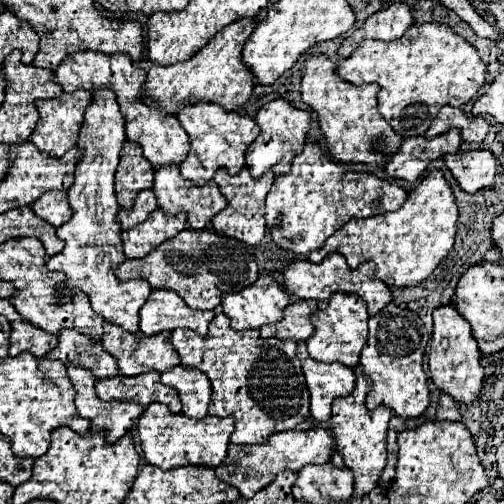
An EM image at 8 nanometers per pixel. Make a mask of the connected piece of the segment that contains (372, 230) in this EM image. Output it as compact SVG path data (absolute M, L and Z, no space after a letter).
M432 170L406 198L402 208L386 212L380 216L350 220L338 230L320 250L314 250L308 260L320 264L328 254L338 252L346 258L348 266L354 270L362 262L372 260L376 264L376 276L388 286L418 286L424 282L442 258L450 252L456 234L458 208L454 194L442 174L442 170Z

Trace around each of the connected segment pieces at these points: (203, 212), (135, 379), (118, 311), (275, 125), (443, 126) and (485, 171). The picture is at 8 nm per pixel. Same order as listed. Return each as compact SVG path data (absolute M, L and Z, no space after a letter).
M168 166L168 168L160 168L156 170L156 178L154 178L154 192L158 198L158 206L162 208L162 212L166 212L168 216L176 216L178 212L186 212L188 214L188 226L192 230L206 230L210 220L224 210L226 200L220 194L218 186L214 182L208 182L206 186L196 188L190 180L184 180L180 176L178 166Z
M146 372L144 376L114 376L112 380L96 382L96 394L100 400L118 400L118 402L136 402L148 406L152 402L162 402L172 414L182 410L180 398L174 388L166 388L160 382L160 372Z
M96 88L92 92L92 102L86 108L84 122L78 136L78 146L84 152L76 166L76 182L68 190L68 200L72 204L74 216L68 224L58 228L58 238L64 240L64 250L48 258L50 270L60 270L68 278L68 286L84 292L90 298L90 306L108 322L118 324L128 332L138 332L138 310L144 306L146 296L152 292L150 284L144 280L120 282L114 274L114 264L110 260L110 248L122 248L120 222L116 220L120 206L114 192L114 172L118 166L118 152L124 146L124 126L126 120L120 114L116 94L110 88Z
M278 98L264 104L258 114L256 122L260 126L260 136L248 146L246 150L246 166L254 178L260 178L264 172L274 172L276 176L288 174L292 166L292 158L304 150L306 136L310 130L310 114L304 110L294 108L290 102Z
M444 106L440 108L438 116L432 120L432 126L426 130L426 138L436 138L452 128L468 128L470 120L464 114L462 108L452 108L452 106Z
M488 150L458 152L452 156L444 156L444 162L460 188L468 194L490 188L494 184L496 160Z

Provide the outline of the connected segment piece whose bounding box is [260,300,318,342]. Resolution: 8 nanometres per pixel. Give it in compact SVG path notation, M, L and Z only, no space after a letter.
M298 300L284 310L284 320L276 324L266 324L264 328L260 328L260 336L266 336L266 338L274 336L282 340L304 342L314 334L312 314L316 310L318 310L316 300Z

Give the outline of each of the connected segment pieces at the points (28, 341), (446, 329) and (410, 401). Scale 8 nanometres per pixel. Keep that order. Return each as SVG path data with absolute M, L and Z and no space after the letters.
M18 320L10 324L10 356L18 356L20 352L32 352L36 358L44 358L50 348L56 348L58 338L48 336L44 330L32 326L26 320Z
M450 304L438 306L432 318L434 318L434 332L432 332L432 346L428 354L428 368L430 368L432 382L442 392L450 394L458 404L470 404L478 398L482 390L482 378L484 378L484 368L480 364L482 354L472 336L472 328Z
M388 304L376 316L368 320L368 342L360 356L360 366L370 378L372 388L366 396L366 408L374 410L376 406L388 406L394 414L404 418L420 416L430 404L428 380L422 370L422 360L428 344L428 332L416 312Z

